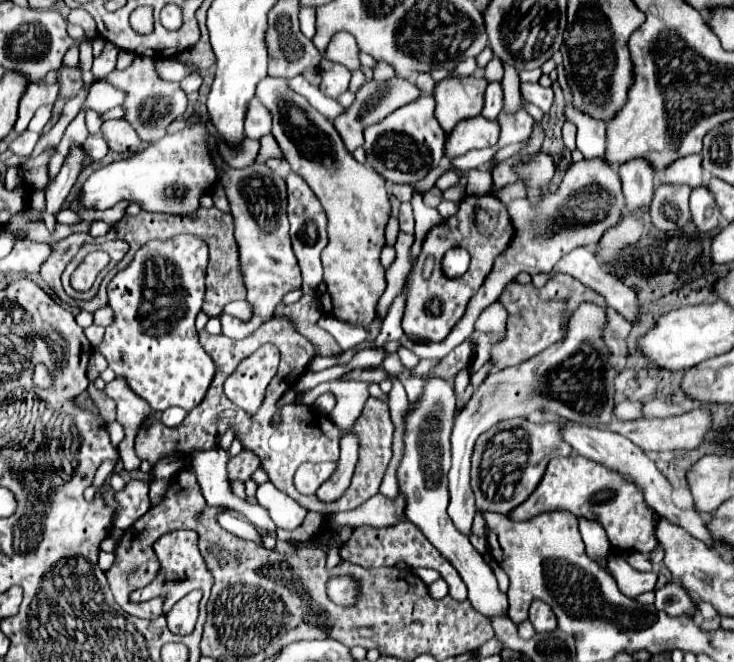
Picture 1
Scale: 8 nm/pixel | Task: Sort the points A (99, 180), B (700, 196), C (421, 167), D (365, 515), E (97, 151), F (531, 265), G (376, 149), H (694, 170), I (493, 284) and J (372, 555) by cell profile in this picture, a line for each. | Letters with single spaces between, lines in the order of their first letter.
A
B
C G
D
E
F I
H
J

